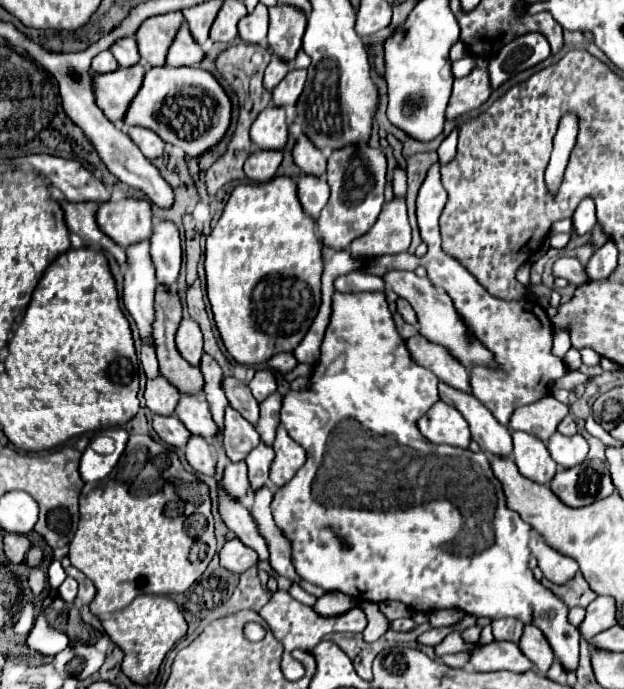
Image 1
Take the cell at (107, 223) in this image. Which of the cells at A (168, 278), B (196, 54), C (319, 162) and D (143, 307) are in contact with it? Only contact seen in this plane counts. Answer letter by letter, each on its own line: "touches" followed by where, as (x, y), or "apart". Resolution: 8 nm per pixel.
A: touches (152, 231)
B: apart
C: apart
D: touches (137, 242)

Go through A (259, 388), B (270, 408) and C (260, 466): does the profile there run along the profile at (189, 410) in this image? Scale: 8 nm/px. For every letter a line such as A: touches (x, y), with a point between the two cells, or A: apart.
A: apart
B: apart
C: apart

